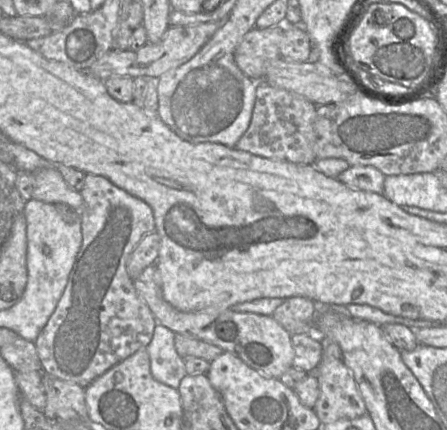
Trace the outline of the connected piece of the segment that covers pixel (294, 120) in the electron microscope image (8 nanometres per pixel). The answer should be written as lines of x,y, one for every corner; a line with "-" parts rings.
265,80
258,81
249,127
234,148
264,158
314,165
317,160
314,154
317,106
296,93
273,87

